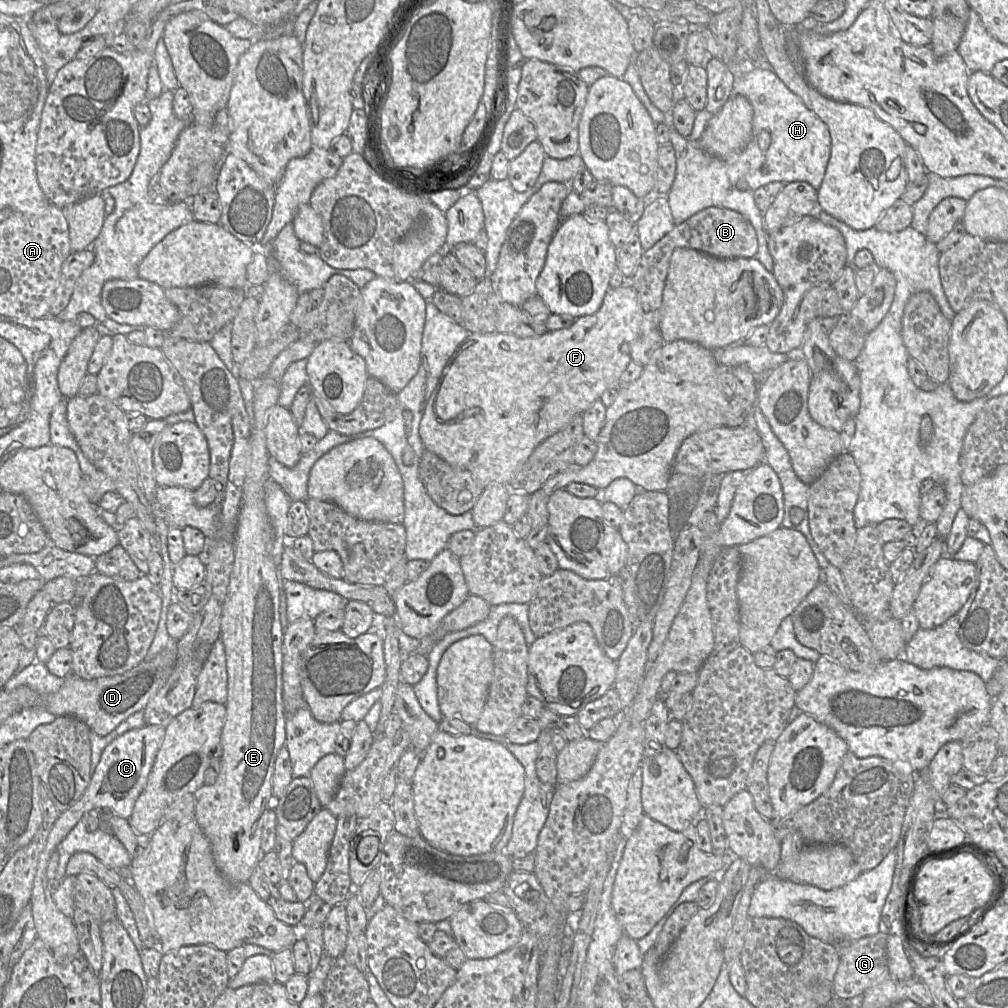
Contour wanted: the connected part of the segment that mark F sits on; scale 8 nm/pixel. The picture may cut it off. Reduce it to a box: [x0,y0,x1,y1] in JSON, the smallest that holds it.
[419,282,667,488]

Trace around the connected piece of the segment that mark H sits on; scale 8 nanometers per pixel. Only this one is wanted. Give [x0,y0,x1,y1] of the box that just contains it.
[666,67,831,272]

